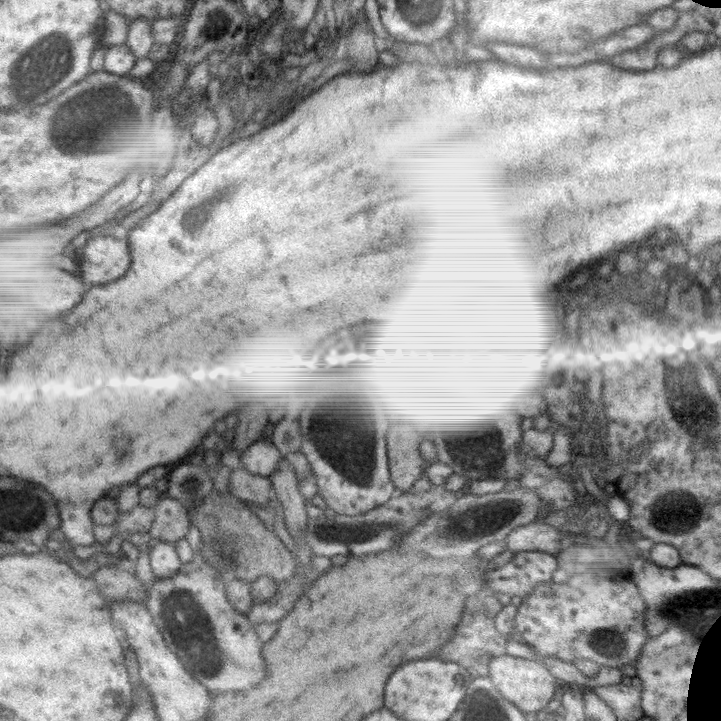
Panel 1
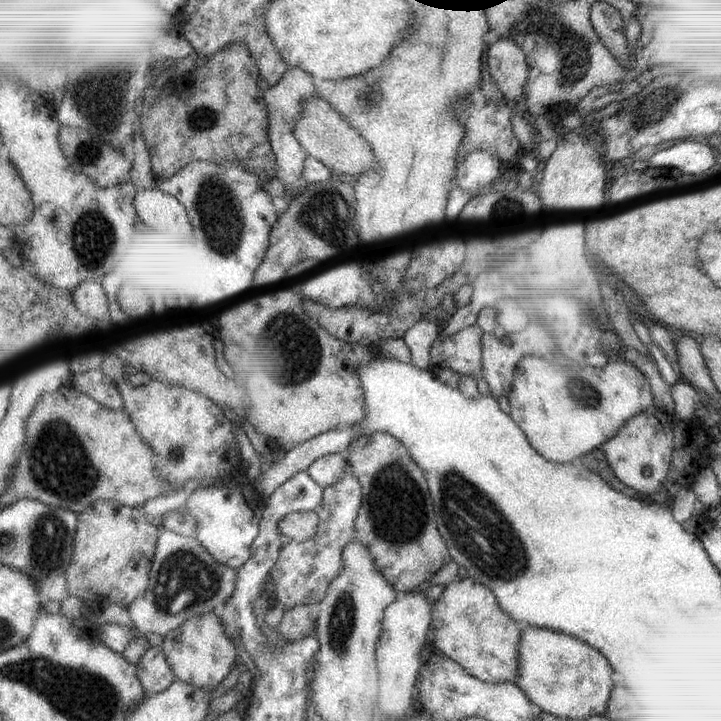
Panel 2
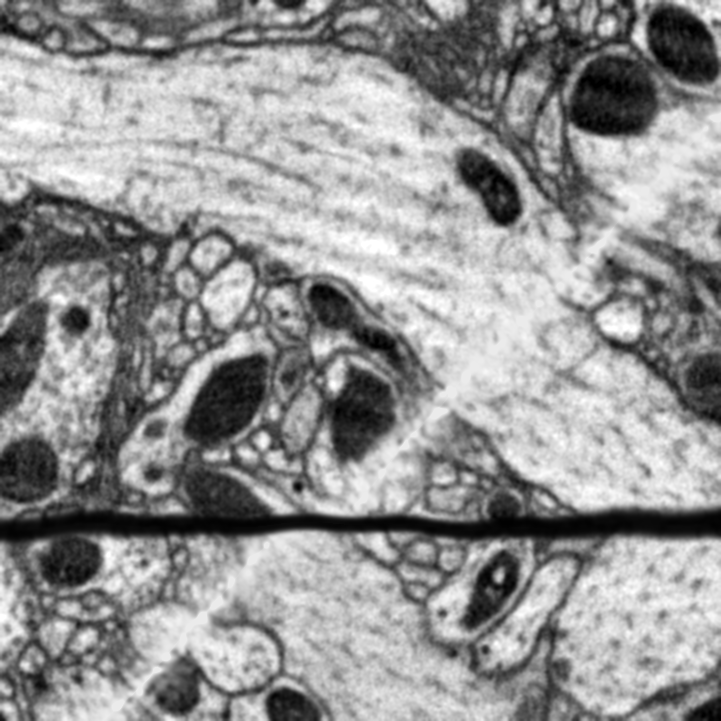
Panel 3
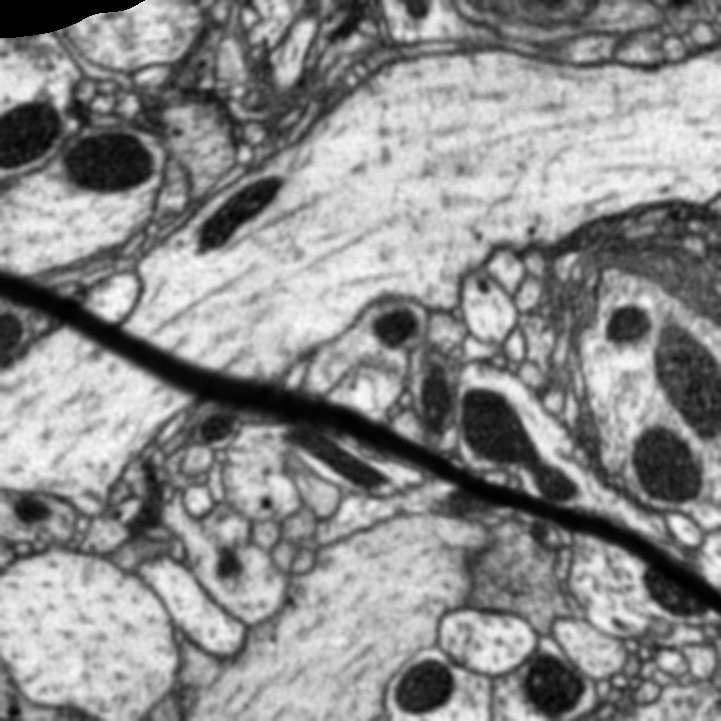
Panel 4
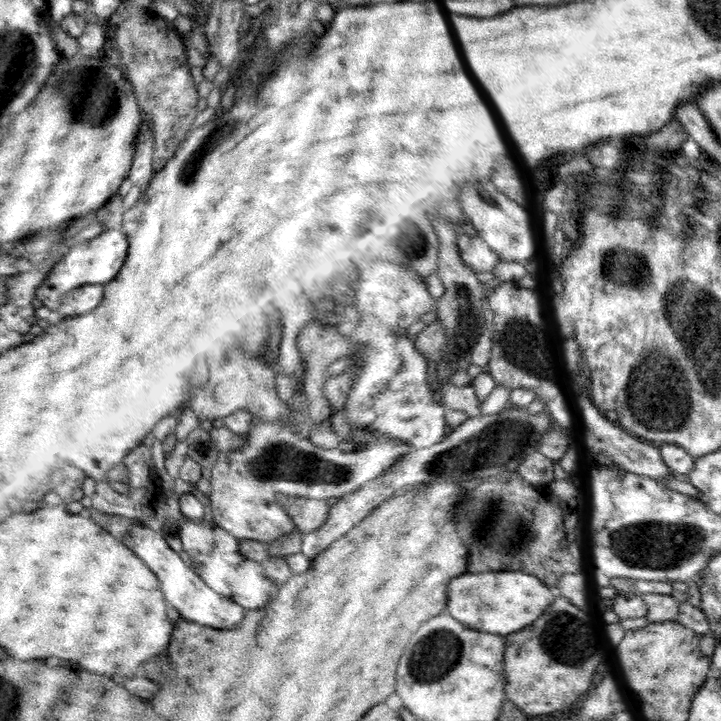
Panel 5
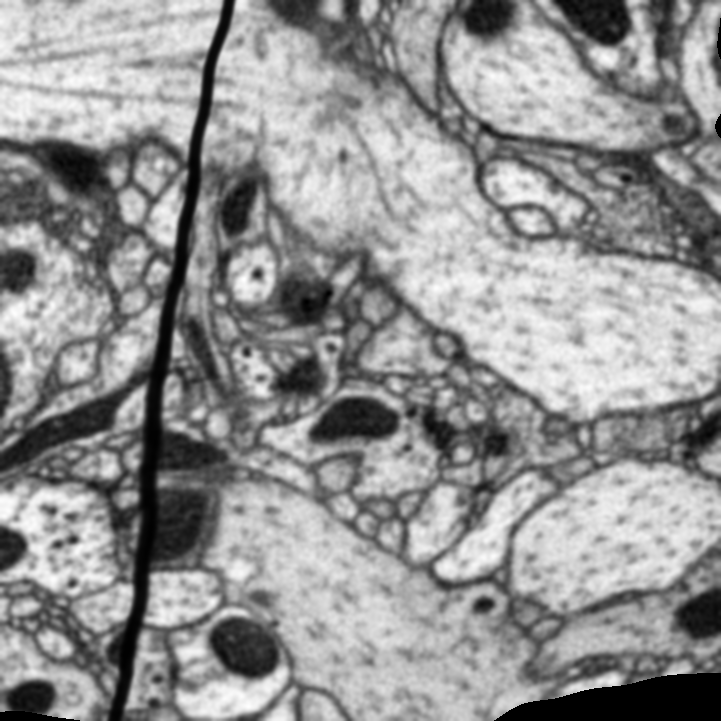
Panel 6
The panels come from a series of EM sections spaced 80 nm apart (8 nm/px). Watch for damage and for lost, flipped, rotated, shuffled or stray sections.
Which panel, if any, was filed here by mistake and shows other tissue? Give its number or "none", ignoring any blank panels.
2

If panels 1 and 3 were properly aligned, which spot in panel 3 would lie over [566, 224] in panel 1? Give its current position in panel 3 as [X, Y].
[142, 185]

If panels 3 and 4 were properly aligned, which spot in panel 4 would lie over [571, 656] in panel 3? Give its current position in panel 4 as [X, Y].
[165, 662]

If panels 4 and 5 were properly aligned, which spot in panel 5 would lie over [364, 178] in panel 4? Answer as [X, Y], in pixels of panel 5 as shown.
[328, 114]

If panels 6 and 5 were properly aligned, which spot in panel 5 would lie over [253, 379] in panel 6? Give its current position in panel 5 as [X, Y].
[390, 394]

